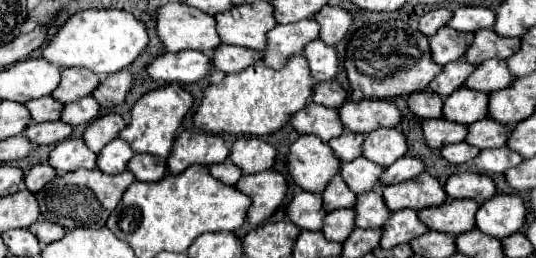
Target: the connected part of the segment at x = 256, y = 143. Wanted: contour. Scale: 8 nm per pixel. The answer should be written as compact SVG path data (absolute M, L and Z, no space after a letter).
M257 137L237 139L229 155L229 159L245 173L261 173L271 169L275 165L275 157L277 149L271 143L261 141Z

